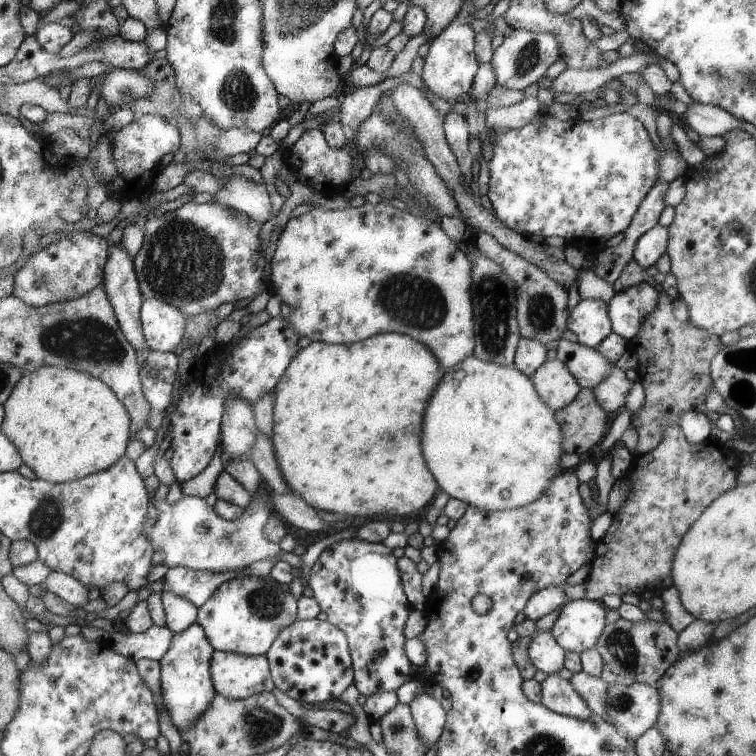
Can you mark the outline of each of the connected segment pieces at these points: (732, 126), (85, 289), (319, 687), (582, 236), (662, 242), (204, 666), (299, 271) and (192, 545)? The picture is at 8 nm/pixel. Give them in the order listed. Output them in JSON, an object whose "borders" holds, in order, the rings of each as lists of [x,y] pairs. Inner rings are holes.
{"borders":[[[[693,103],[688,104],[686,113],[678,118],[683,126],[687,126],[705,137],[723,137],[730,130],[741,130],[741,122],[730,112],[718,106]]],[[[91,232],[67,233],[66,238],[50,244],[47,250],[36,254],[16,272],[13,295],[31,307],[43,307],[88,295],[104,282],[109,243],[109,239],[91,235]]],[[[298,619],[277,636],[267,656],[274,684],[299,703],[339,700],[342,692],[353,684],[351,652],[346,635],[328,621]]],[[[628,112],[614,113],[597,120],[585,121],[574,115],[566,121],[556,119],[548,113],[536,114],[526,126],[517,129],[508,129],[502,134],[496,134],[494,144],[492,144],[494,155],[488,162],[489,178],[489,200],[493,206],[495,218],[498,218],[504,225],[522,236],[540,236],[541,238],[564,238],[568,245],[578,246],[585,249],[589,254],[595,254],[606,247],[606,242],[619,232],[624,232],[633,222],[634,215],[638,212],[638,207],[645,200],[658,178],[658,152],[652,146],[652,140],[648,136],[648,130],[640,120]]],[[[660,224],[647,230],[636,241],[633,252],[634,260],[642,268],[650,268],[650,266],[656,264],[656,262],[662,257],[662,254],[666,252],[666,244],[668,244],[669,238],[668,227],[664,227]]],[[[196,622],[190,628],[174,633],[172,644],[159,660],[162,700],[170,714],[170,720],[180,734],[194,728],[194,724],[202,718],[217,696],[213,675],[210,672],[214,652],[213,643],[206,636],[205,628]]],[[[389,202],[378,204],[365,203],[360,207],[349,207],[344,210],[324,210],[324,208],[311,208],[306,214],[292,218],[279,237],[276,250],[271,258],[272,278],[271,290],[278,294],[283,303],[290,306],[290,314],[286,320],[294,326],[301,336],[306,336],[313,341],[328,344],[352,344],[360,340],[368,339],[382,333],[400,333],[414,337],[432,350],[437,360],[441,362],[444,369],[456,367],[462,360],[473,355],[475,349],[474,312],[472,312],[472,296],[470,296],[470,276],[472,276],[472,262],[442,230],[442,227],[422,216],[414,216],[392,206]]],[[[262,480],[258,491],[253,494],[250,506],[238,520],[224,520],[216,514],[215,508],[208,506],[206,498],[183,495],[178,502],[169,504],[154,499],[150,504],[146,529],[154,548],[164,554],[164,564],[184,566],[190,570],[210,570],[210,572],[232,572],[250,566],[252,562],[277,556],[281,548],[277,543],[266,540],[263,528],[273,514],[270,501],[270,489]]]]}

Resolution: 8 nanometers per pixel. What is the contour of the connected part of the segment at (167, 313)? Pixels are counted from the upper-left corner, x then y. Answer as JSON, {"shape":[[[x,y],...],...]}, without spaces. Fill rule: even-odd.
{"shape":[[[143,300],[141,306],[142,332],[148,348],[163,353],[174,353],[185,337],[189,318],[163,300]]]}

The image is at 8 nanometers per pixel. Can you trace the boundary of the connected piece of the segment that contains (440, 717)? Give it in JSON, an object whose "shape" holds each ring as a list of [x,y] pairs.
{"shape":[[[426,691],[416,694],[409,705],[418,734],[428,744],[428,748],[432,748],[445,730],[447,711],[442,708],[439,700]]]}

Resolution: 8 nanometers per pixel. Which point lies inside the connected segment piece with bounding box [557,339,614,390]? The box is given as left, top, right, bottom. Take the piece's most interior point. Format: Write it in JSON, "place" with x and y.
{"place":[588,365]}

